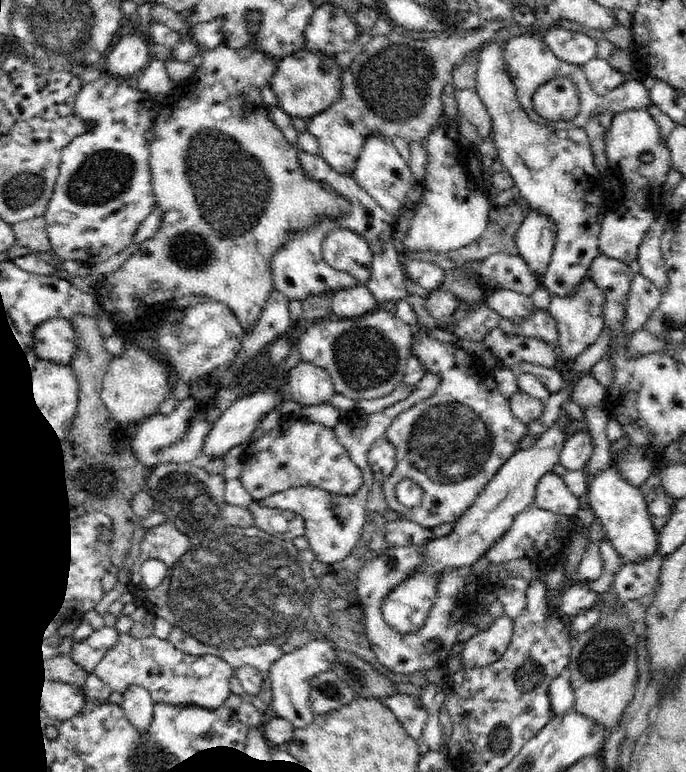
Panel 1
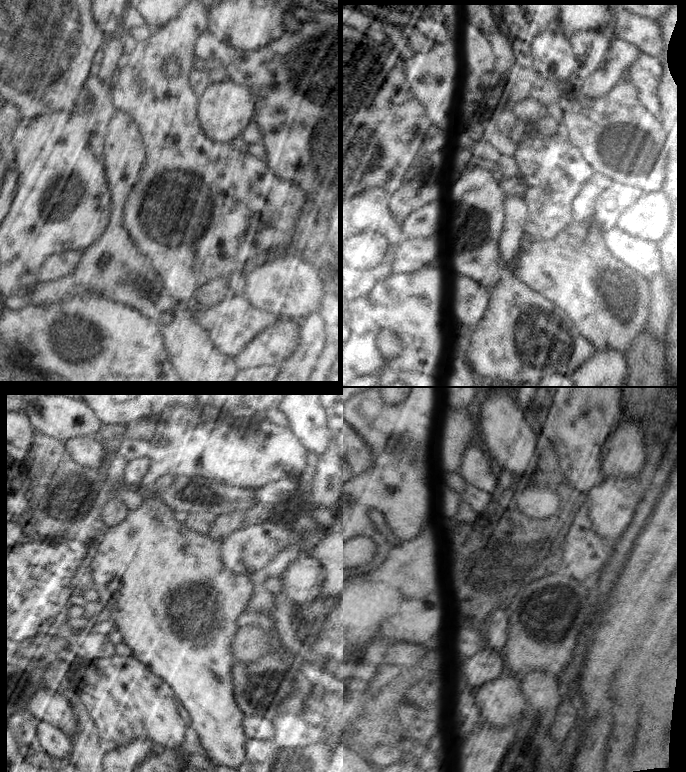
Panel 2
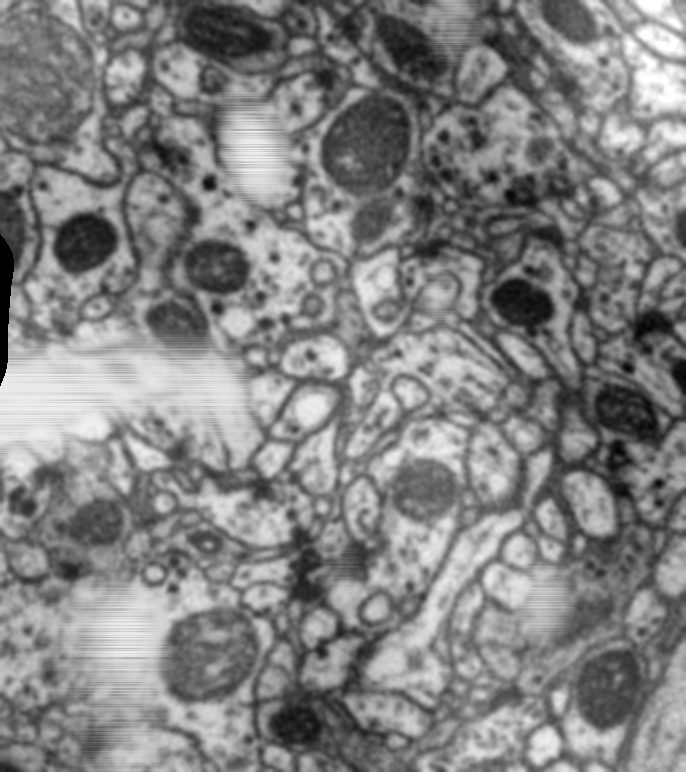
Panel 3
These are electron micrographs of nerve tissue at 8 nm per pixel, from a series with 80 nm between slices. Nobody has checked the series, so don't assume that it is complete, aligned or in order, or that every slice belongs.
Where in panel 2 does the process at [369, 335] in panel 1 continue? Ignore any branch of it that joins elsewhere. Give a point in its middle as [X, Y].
[272, 347]

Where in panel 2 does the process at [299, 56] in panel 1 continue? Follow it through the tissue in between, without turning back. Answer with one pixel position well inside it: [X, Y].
[223, 110]

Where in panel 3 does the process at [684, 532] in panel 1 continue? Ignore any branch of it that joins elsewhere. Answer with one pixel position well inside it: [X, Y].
[673, 574]

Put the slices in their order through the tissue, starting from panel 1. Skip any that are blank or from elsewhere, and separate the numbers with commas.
1, 3, 2

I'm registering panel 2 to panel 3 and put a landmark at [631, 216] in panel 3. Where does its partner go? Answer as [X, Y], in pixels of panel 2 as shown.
[561, 136]

